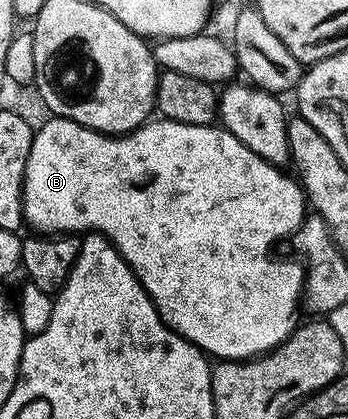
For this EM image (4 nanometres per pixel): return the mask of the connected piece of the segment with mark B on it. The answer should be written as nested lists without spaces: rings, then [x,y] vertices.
[[[65,117],[48,118],[42,129],[38,128],[33,135],[33,142],[31,143],[31,155],[27,155],[27,167],[25,168],[25,176],[21,179],[21,215],[26,226],[30,225],[30,230],[36,231],[41,235],[84,235],[88,232],[102,233],[107,240],[119,251],[119,255],[123,255],[123,259],[133,269],[133,273],[139,279],[139,283],[147,291],[147,295],[152,299],[154,307],[159,311],[159,315],[163,318],[166,325],[170,329],[174,329],[180,337],[185,337],[193,345],[198,345],[201,352],[213,359],[220,359],[223,361],[247,361],[250,357],[260,357],[263,353],[270,353],[277,345],[282,345],[286,339],[293,333],[299,324],[297,318],[297,309],[299,313],[299,298],[302,288],[305,283],[305,270],[300,264],[297,265],[293,261],[276,261],[269,252],[273,249],[273,244],[276,243],[280,237],[292,238],[296,234],[297,228],[301,226],[301,221],[307,215],[307,198],[304,189],[301,188],[296,176],[285,174],[284,168],[267,163],[267,159],[259,159],[259,155],[255,151],[251,151],[243,143],[239,143],[239,139],[235,139],[235,135],[228,133],[225,128],[218,127],[216,124],[212,125],[188,125],[187,123],[179,123],[178,121],[166,121],[164,119],[150,119],[139,128],[133,130],[131,133],[123,133],[120,135],[110,135],[108,133],[96,133],[94,129],[83,127],[79,123],[69,121]]]

